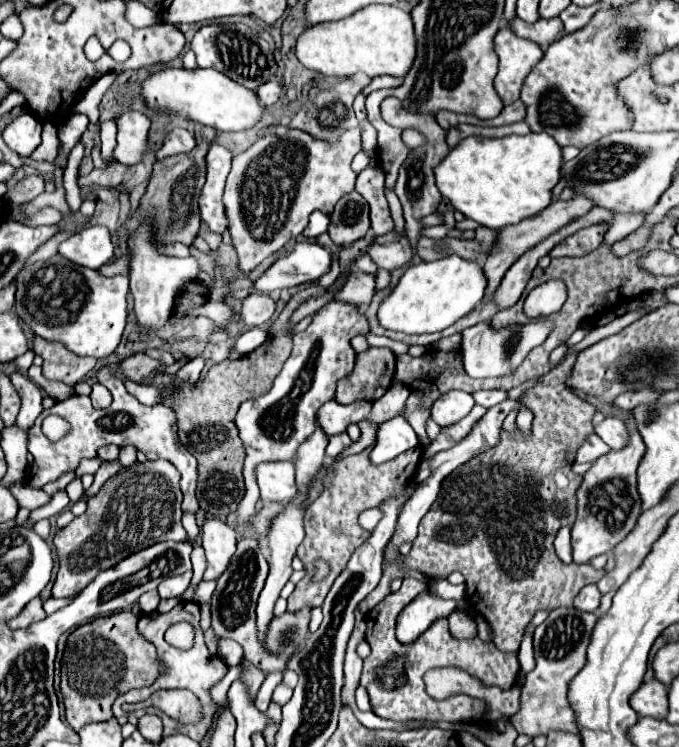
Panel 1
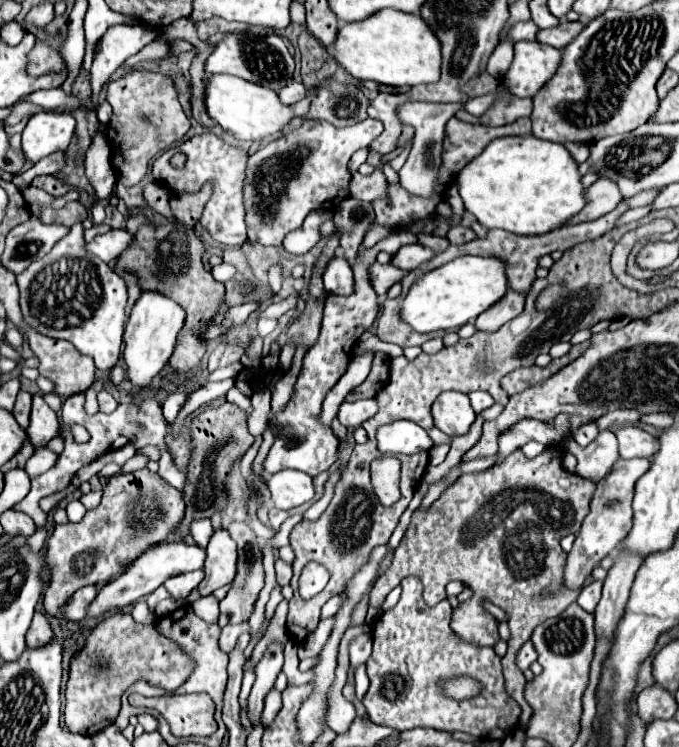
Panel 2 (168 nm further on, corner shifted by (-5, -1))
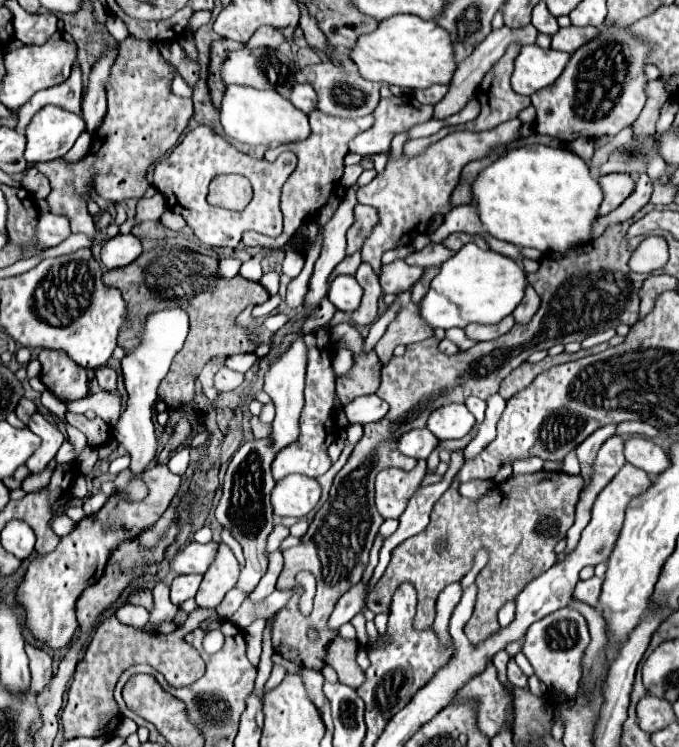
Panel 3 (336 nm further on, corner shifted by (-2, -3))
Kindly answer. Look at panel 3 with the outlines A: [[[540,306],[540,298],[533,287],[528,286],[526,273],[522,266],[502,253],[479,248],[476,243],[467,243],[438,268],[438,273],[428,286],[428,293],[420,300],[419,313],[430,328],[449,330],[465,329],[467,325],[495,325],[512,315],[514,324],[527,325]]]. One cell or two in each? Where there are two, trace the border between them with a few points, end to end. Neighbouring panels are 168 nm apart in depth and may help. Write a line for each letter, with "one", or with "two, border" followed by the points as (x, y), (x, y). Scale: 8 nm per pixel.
A: two, border (528, 286), (521, 300), (512, 314)

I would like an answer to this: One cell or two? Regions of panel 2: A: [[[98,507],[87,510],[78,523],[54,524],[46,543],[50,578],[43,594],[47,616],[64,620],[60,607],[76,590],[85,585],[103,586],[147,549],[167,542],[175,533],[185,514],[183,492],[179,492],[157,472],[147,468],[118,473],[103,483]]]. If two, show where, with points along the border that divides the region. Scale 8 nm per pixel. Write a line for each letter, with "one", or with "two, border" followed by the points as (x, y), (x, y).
A: one

